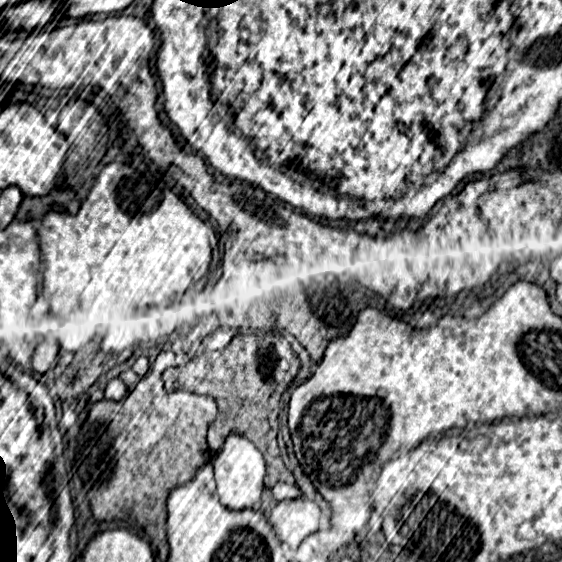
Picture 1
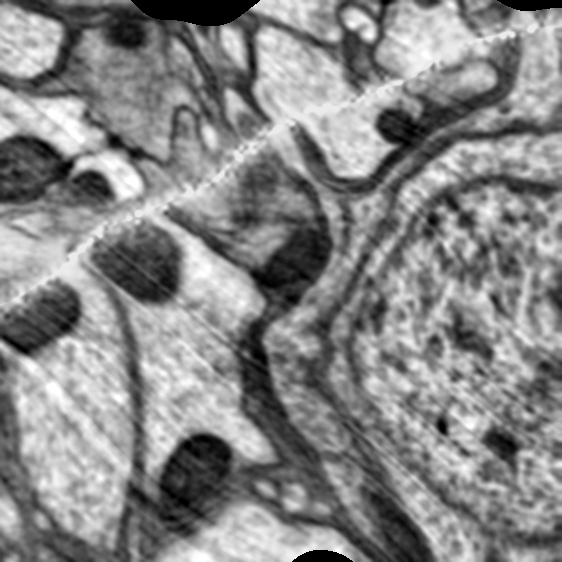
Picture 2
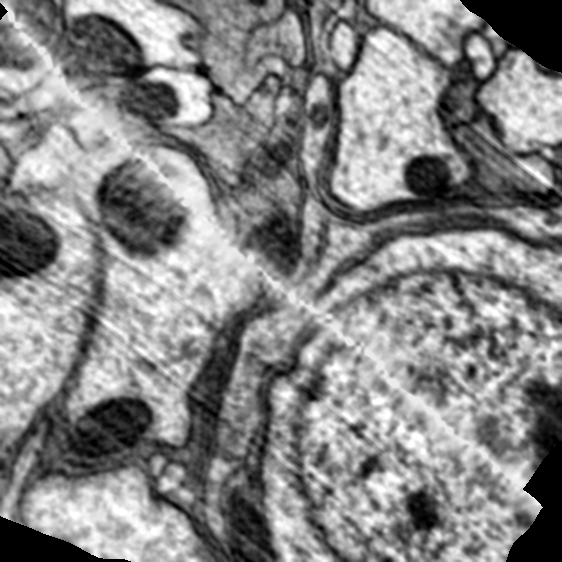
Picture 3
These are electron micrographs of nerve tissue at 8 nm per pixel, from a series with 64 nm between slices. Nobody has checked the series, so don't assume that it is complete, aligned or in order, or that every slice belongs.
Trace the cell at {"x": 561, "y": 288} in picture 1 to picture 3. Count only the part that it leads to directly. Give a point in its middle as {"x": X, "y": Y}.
{"x": 157, "y": 462}

